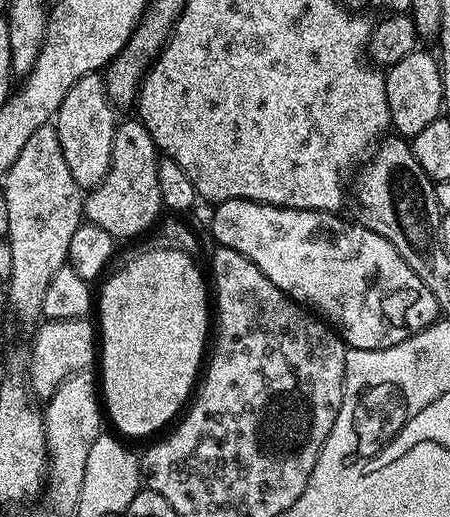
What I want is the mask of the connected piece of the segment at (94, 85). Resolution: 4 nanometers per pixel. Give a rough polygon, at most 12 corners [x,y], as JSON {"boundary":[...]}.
{"boundary":[[104,77],[70,86],[54,117],[81,190],[110,170],[117,109]]}

